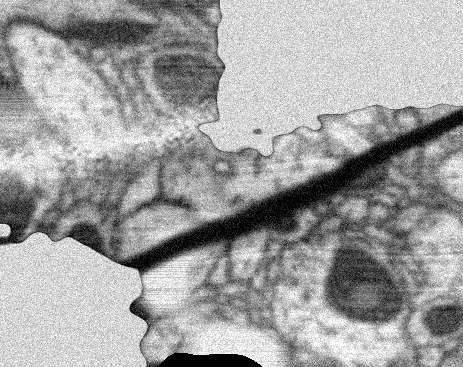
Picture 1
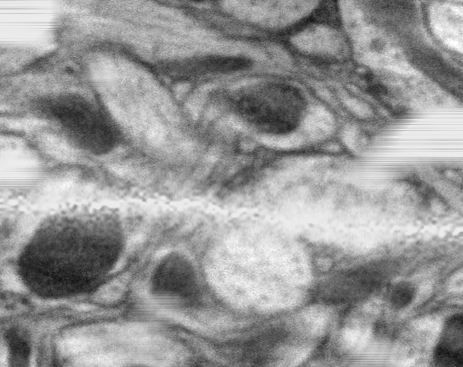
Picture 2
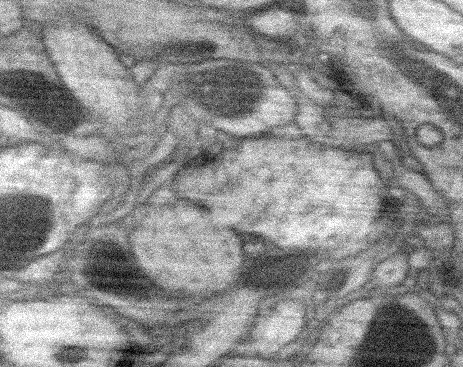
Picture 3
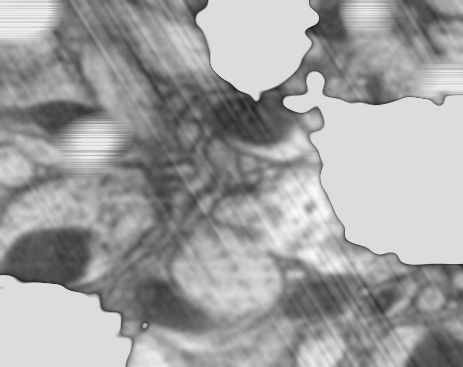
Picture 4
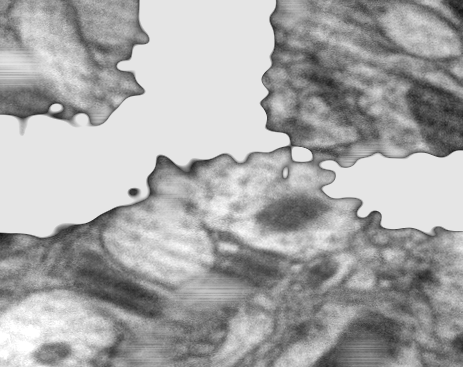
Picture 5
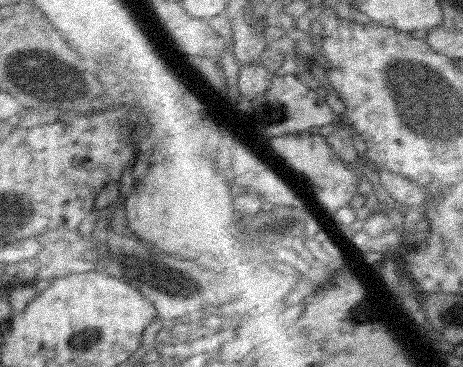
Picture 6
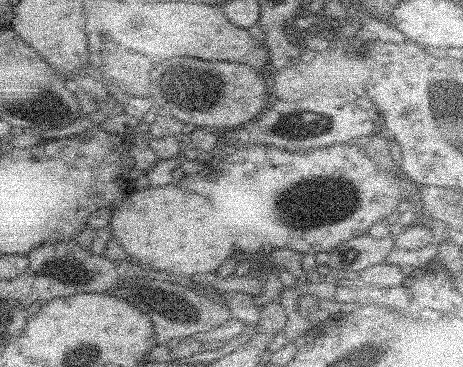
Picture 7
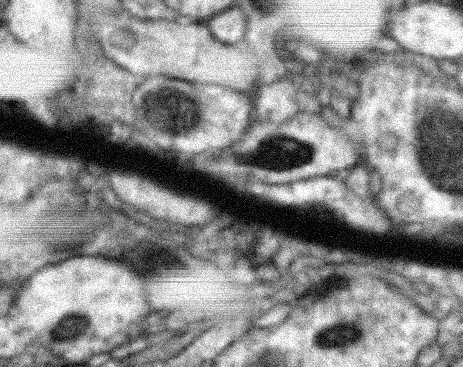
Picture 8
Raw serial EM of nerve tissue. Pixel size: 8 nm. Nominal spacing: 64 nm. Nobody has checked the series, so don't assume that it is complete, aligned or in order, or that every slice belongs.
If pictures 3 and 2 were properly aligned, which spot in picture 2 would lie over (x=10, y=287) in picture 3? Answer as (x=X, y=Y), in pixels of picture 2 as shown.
(x=80, y=308)

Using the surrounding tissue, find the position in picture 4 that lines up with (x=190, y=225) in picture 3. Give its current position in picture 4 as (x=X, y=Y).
(x=231, y=253)

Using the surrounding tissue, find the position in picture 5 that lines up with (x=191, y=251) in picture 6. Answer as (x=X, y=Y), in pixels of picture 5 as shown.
(x=163, y=274)

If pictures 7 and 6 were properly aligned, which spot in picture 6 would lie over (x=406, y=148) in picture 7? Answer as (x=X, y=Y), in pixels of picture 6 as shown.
(x=366, y=137)

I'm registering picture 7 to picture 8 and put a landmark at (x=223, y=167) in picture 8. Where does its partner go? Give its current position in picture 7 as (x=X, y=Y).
(x=243, y=137)

